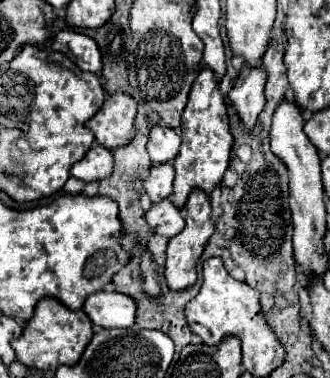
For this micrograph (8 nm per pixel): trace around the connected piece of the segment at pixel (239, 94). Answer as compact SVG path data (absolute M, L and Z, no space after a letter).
M243 67L239 71L239 79L237 79L235 87L229 91L231 105L237 111L247 133L257 123L257 115L261 113L261 109L265 105L263 89L265 89L265 71L259 67L255 67L255 69Z

